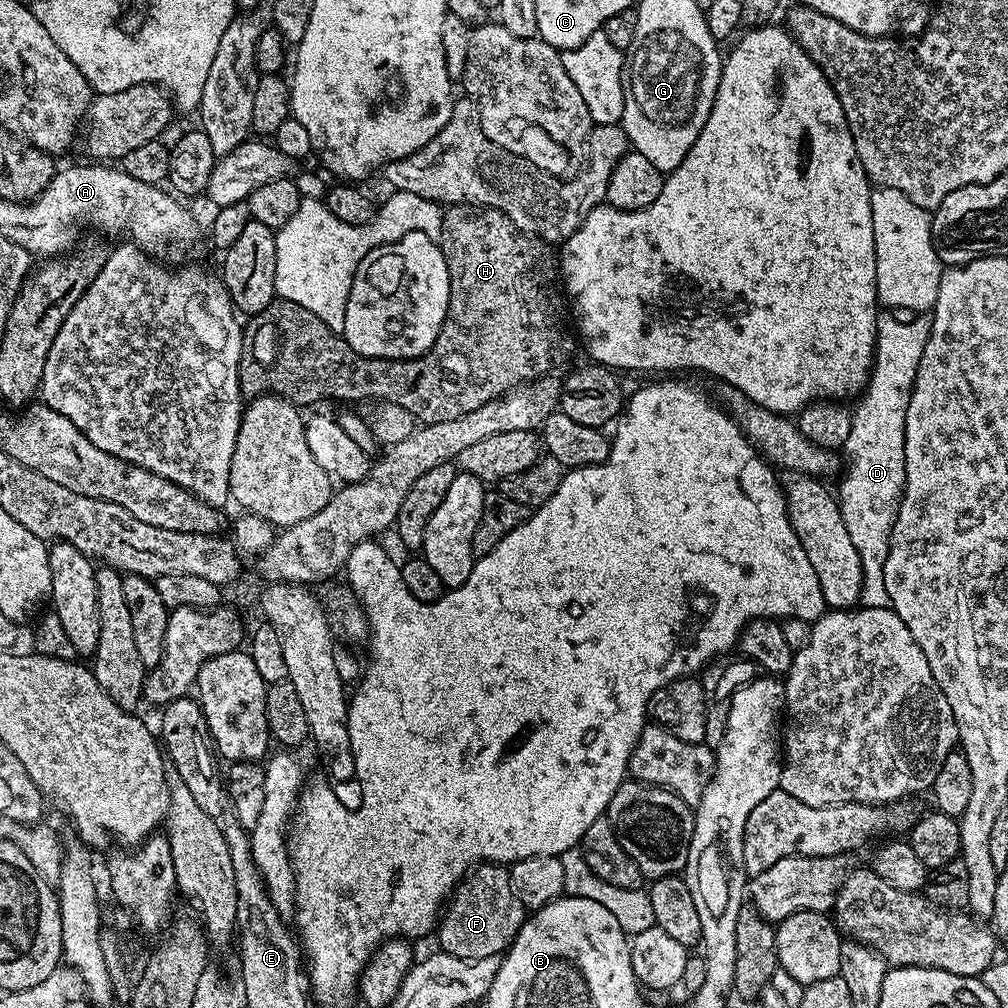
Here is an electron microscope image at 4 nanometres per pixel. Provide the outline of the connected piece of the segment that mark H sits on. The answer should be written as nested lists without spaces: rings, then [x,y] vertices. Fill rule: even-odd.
[[[452,206],[443,213],[443,217],[444,221],[442,222],[438,243],[442,254],[446,258],[448,273],[452,279],[450,282],[450,302],[448,303],[448,313],[444,319],[442,330],[438,334],[434,346],[430,346],[428,352],[422,356],[417,356],[414,360],[383,360],[382,358],[363,356],[355,352],[346,343],[341,333],[330,330],[330,326],[326,326],[326,322],[322,322],[322,318],[310,314],[310,310],[306,310],[306,306],[298,306],[298,302],[277,298],[273,300],[270,306],[266,306],[266,310],[262,310],[258,315],[251,317],[247,321],[248,324],[243,325],[244,341],[242,342],[242,354],[240,355],[241,397],[249,402],[255,400],[258,396],[292,394],[295,388],[300,388],[304,384],[304,368],[312,368],[312,396],[314,399],[374,400],[373,402],[397,404],[402,410],[406,410],[414,416],[421,425],[426,425],[449,421],[452,418],[461,418],[462,415],[469,414],[472,410],[478,410],[480,406],[486,405],[491,400],[508,395],[513,389],[519,388],[529,381],[536,381],[542,376],[555,373],[557,371],[555,368],[559,364],[564,364],[571,358],[576,344],[578,348],[578,340],[574,332],[574,337],[572,337],[572,332],[568,329],[568,316],[564,313],[565,297],[562,295],[562,288],[558,283],[558,256],[553,245],[549,244],[547,240],[539,240],[536,236],[529,236],[527,232],[520,231],[520,228],[514,226],[514,222],[510,222],[510,218],[506,218],[506,214],[502,214],[502,210],[497,208]]]

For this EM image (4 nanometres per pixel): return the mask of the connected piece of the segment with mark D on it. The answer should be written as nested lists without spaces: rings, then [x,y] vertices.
[[[888,310],[877,315],[872,371],[868,373],[868,382],[862,395],[855,401],[857,404],[851,413],[849,438],[842,449],[843,455],[848,455],[849,460],[846,460],[846,467],[839,477],[838,501],[842,522],[846,524],[846,532],[850,534],[864,571],[859,603],[865,608],[889,607],[884,562],[892,521],[896,519],[896,509],[906,478],[906,406],[910,402],[912,383],[918,374],[918,362],[922,362],[922,350],[928,341],[929,323],[929,317],[924,314],[918,314],[914,322],[907,324],[896,322]]]

